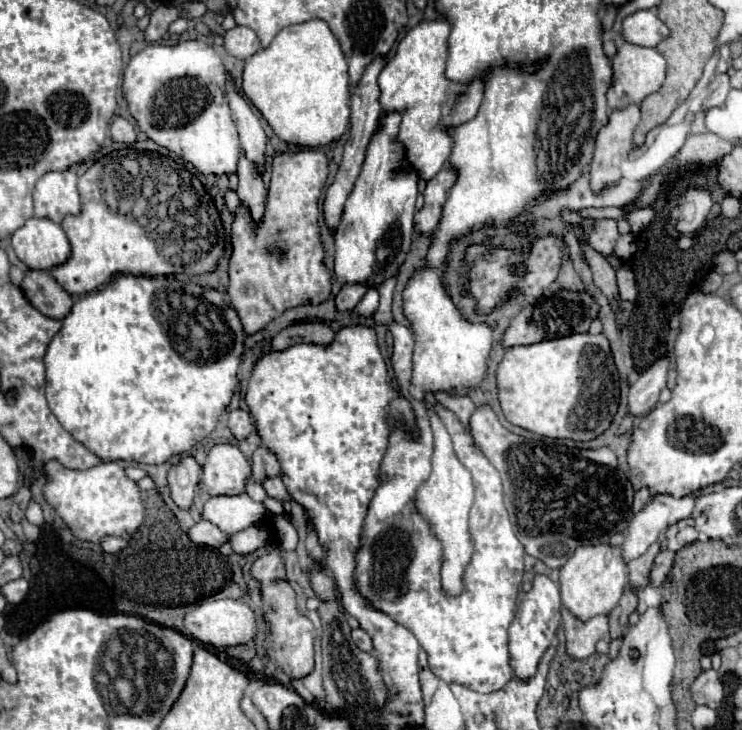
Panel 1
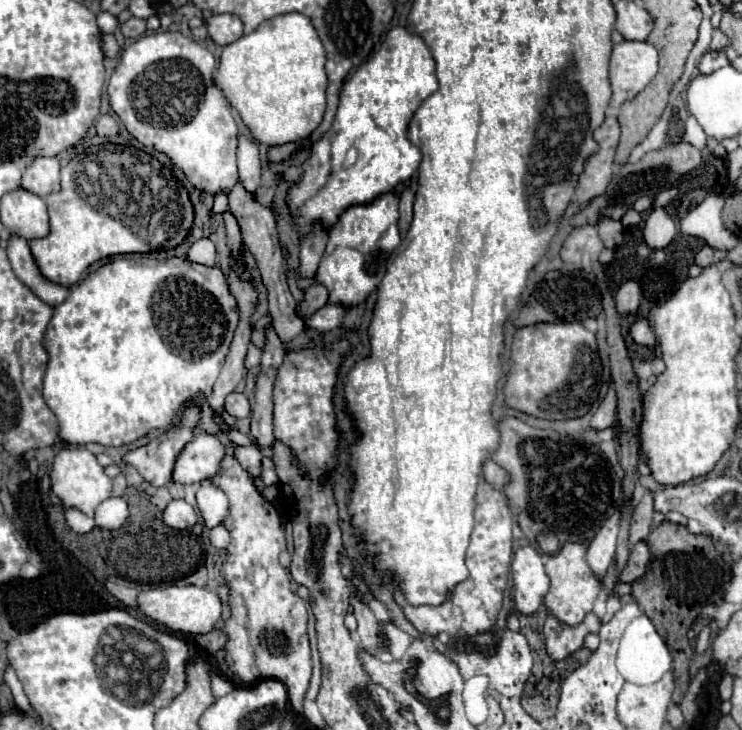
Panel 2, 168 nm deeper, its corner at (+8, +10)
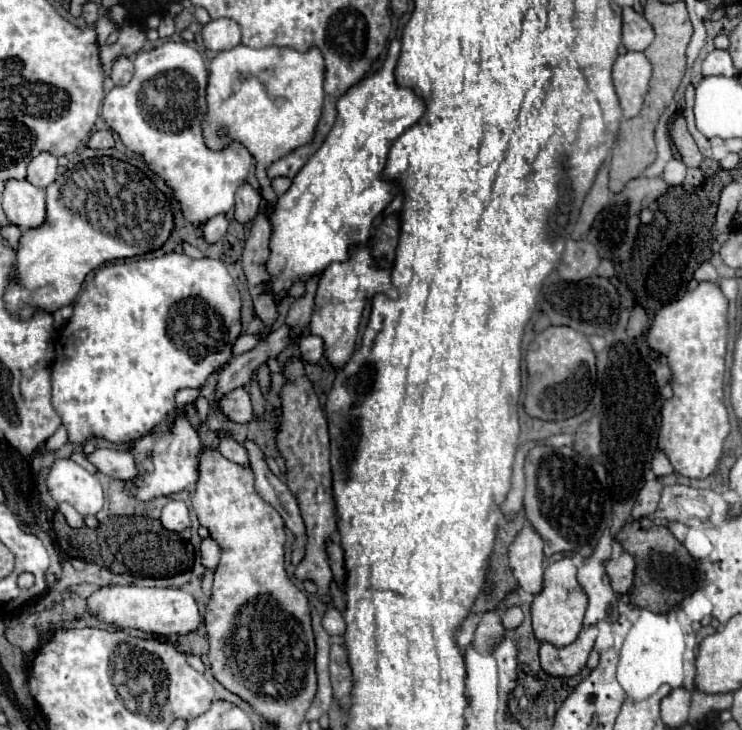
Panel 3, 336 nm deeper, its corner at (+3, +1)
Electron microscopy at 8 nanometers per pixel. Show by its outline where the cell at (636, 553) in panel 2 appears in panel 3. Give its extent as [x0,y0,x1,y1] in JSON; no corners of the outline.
[607,553,635,593]

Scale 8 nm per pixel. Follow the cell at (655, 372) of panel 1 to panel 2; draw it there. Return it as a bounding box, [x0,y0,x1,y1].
[590,388,616,430]

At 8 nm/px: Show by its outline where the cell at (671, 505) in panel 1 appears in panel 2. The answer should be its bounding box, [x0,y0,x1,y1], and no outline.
[586,510,620,580]

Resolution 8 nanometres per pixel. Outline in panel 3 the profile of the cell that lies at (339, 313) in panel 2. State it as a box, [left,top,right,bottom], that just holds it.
[299,335,325,363]

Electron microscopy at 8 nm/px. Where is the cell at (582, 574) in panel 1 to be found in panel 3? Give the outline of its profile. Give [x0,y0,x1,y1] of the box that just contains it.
[531,557,587,647]

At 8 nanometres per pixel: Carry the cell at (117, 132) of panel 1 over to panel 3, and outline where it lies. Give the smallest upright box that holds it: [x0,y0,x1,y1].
[87,129,115,149]

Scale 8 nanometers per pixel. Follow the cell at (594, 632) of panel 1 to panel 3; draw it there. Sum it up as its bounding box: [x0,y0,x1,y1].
[539,625,599,677]

